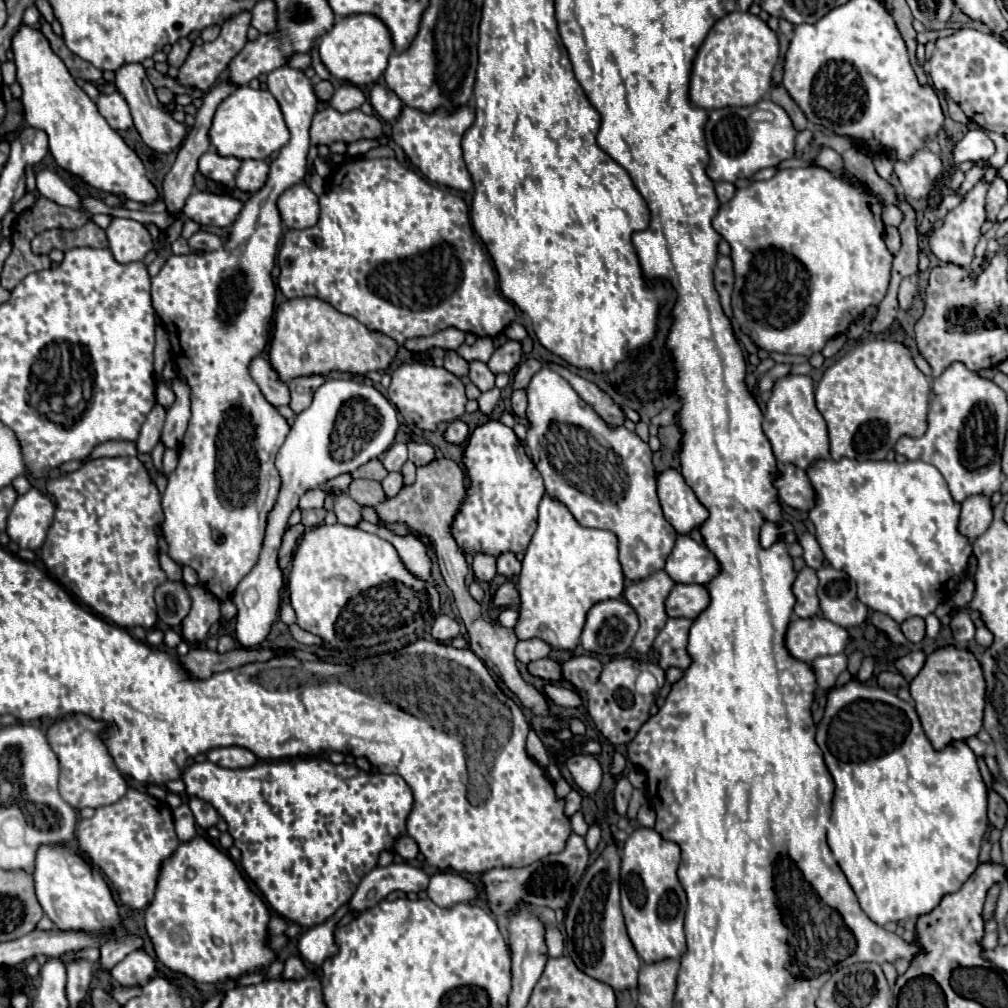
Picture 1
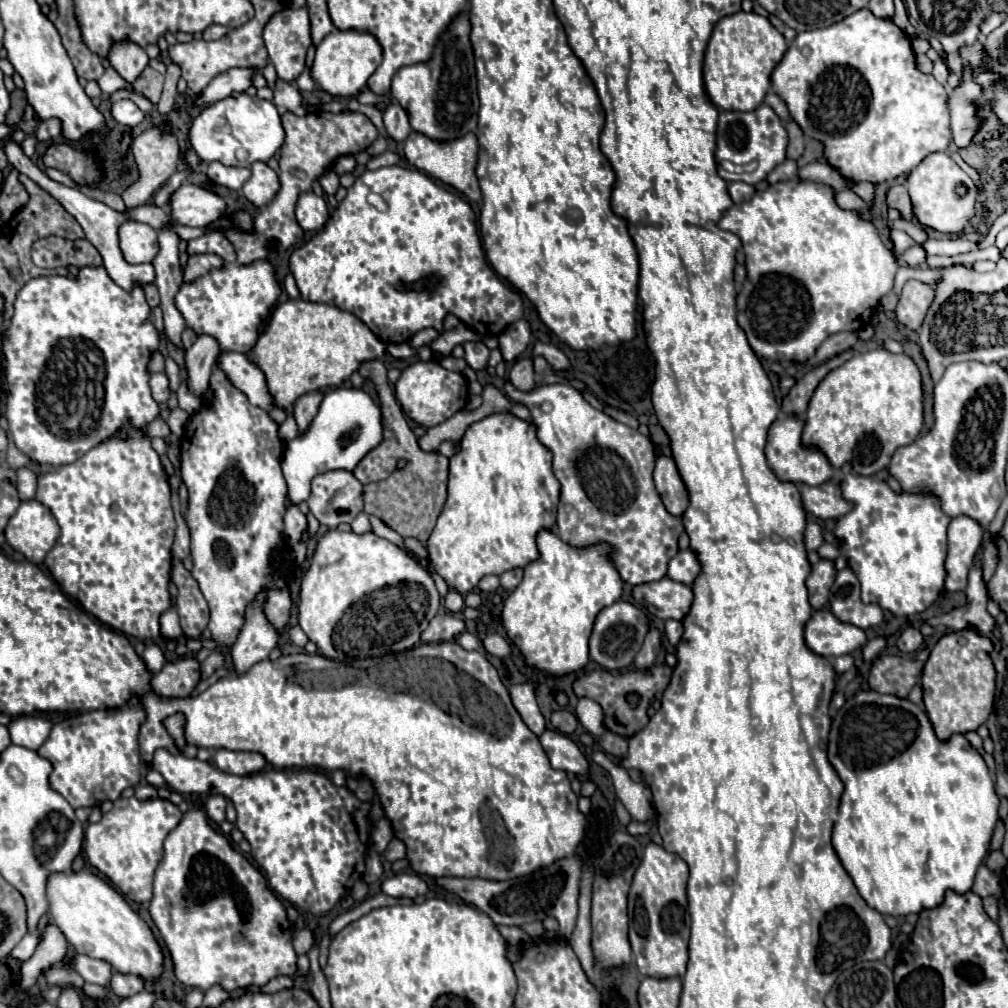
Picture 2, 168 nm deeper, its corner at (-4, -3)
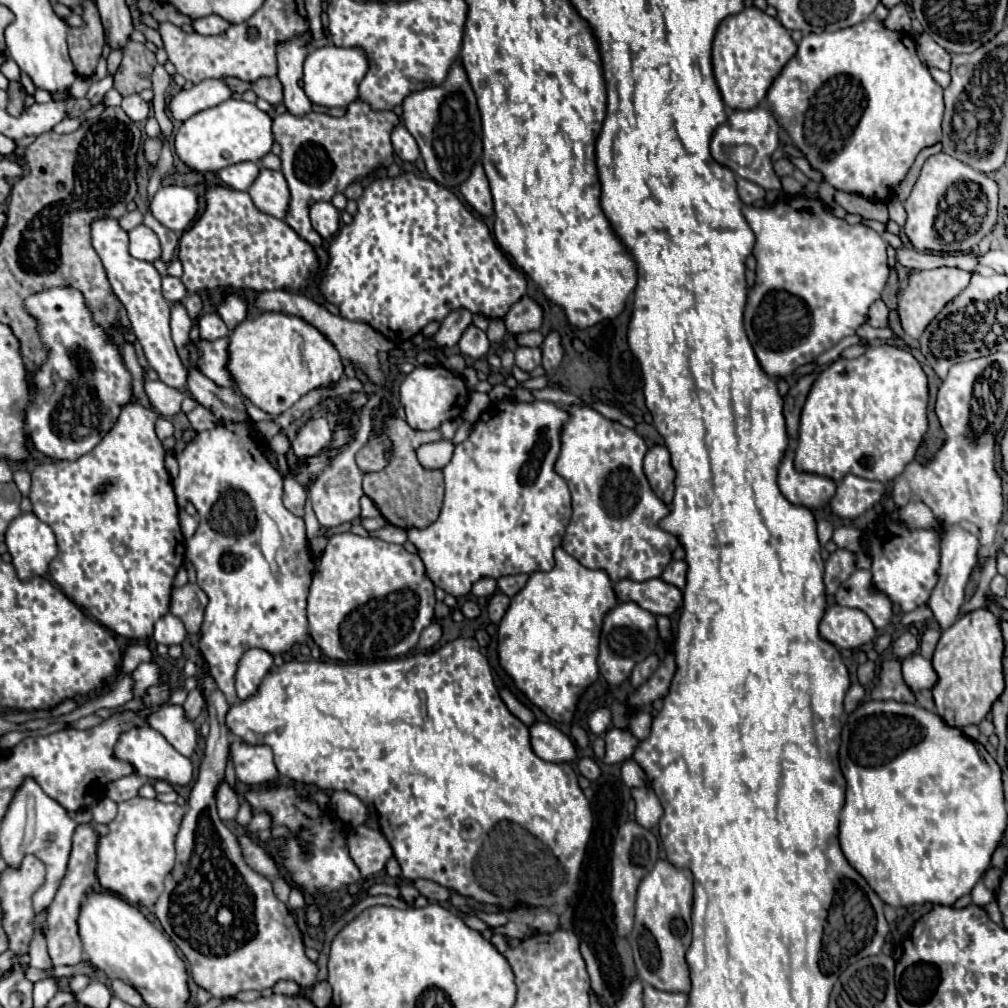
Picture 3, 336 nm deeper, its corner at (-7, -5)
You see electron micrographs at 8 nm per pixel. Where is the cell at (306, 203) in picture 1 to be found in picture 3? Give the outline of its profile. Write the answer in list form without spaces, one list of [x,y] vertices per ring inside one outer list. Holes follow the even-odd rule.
[[[315,202],[309,210],[315,232],[329,240],[339,230],[339,210],[331,202]]]

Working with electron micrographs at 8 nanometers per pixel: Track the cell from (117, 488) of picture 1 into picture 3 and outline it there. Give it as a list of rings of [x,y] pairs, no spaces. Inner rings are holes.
[[[131,402],[129,406],[125,406],[121,410],[121,416],[117,420],[117,424],[109,430],[109,434],[103,436],[103,442],[99,442],[99,446],[95,446],[95,450],[91,450],[89,454],[85,454],[83,458],[79,458],[77,462],[51,462],[51,464],[41,464],[31,472],[33,484],[31,484],[31,494],[29,500],[33,504],[33,514],[45,522],[47,526],[51,526],[51,530],[57,536],[57,546],[59,546],[59,554],[51,560],[49,564],[49,574],[55,580],[55,584],[79,606],[83,608],[91,618],[95,618],[99,624],[103,624],[105,628],[109,628],[111,632],[131,638],[131,640],[145,640],[153,636],[153,626],[155,622],[165,616],[169,612],[169,604],[171,604],[171,586],[173,586],[173,578],[175,572],[179,570],[179,566],[183,564],[185,558],[185,538],[181,534],[179,528],[179,518],[177,518],[177,500],[175,500],[175,492],[173,492],[173,482],[171,476],[163,464],[165,452],[163,446],[155,434],[155,422],[157,422],[159,414],[155,410],[143,408],[137,402]]]

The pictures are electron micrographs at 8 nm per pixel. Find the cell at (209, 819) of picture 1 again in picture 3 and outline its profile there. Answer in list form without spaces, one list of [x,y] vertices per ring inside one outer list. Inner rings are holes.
[[[227,782],[221,784],[221,788],[217,790],[217,810],[221,820],[233,820],[237,814],[239,802],[237,802],[237,794],[227,786]]]

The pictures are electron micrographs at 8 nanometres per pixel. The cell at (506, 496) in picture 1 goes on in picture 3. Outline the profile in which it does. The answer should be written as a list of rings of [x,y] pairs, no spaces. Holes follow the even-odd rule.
[[[503,400],[503,402],[495,402],[491,404],[481,416],[479,420],[475,422],[473,426],[473,432],[469,434],[469,438],[463,442],[463,444],[457,444],[455,446],[455,454],[451,458],[451,462],[443,468],[443,474],[445,474],[445,500],[443,500],[443,508],[441,508],[441,514],[439,518],[427,526],[425,530],[407,530],[407,539],[413,542],[419,550],[419,556],[425,564],[425,570],[427,570],[427,576],[437,584],[441,586],[447,594],[453,594],[455,598],[459,596],[467,596],[471,592],[471,586],[479,580],[479,578],[501,578],[501,576],[507,576],[507,574],[517,574],[517,572],[525,572],[525,574],[531,574],[531,572],[539,572],[539,570],[551,570],[555,566],[553,562],[553,550],[561,544],[563,540],[563,534],[565,534],[565,526],[569,522],[569,516],[571,516],[571,494],[569,494],[569,488],[567,484],[563,482],[563,478],[559,478],[555,472],[553,472],[553,464],[555,464],[555,458],[559,454],[559,430],[563,426],[563,422],[567,420],[567,412],[563,408],[559,408],[557,404],[553,402],[541,402],[541,400],[535,400],[531,404],[523,404],[523,402],[513,402],[513,400]],[[541,438],[549,438],[549,454],[535,454],[535,446]]]

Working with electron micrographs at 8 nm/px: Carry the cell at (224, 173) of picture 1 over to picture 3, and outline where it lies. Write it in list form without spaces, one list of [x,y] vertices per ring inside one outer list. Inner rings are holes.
[[[241,162],[241,164],[233,164],[233,166],[227,166],[223,170],[219,170],[219,178],[225,186],[233,188],[233,190],[241,190],[245,192],[257,178],[259,174],[259,166],[253,164],[253,162]]]

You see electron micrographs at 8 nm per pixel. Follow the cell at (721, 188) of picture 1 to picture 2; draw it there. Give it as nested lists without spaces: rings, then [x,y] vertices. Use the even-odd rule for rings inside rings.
[[[730,182],[728,192],[730,192],[730,198],[738,204],[738,202],[744,202],[744,200],[750,200],[754,196],[756,188],[750,186],[750,184],[744,184],[744,182]]]

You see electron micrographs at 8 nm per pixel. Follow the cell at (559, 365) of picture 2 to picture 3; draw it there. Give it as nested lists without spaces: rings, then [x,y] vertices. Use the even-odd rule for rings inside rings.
[[[537,330],[527,332],[527,334],[519,334],[515,340],[519,342],[519,346],[529,346],[529,348],[541,348],[543,346],[543,334]]]

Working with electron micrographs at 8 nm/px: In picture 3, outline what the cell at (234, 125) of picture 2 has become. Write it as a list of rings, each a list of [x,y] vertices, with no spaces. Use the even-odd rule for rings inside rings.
[[[229,98],[219,106],[201,110],[199,114],[185,120],[175,134],[175,152],[189,168],[197,172],[217,172],[223,166],[239,162],[259,164],[263,156],[271,152],[273,142],[275,134],[271,116],[251,102]]]

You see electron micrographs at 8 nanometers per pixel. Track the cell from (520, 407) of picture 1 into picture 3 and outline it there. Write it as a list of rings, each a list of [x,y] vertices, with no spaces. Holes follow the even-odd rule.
[[[517,348],[515,350],[515,364],[523,370],[523,372],[531,372],[535,366],[541,364],[541,350],[539,348]]]

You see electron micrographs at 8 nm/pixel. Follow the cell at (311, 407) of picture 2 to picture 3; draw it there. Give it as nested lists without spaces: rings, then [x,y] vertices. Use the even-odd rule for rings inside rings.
[[[319,416],[305,422],[305,426],[297,432],[291,446],[293,452],[299,454],[299,458],[303,458],[303,454],[319,454],[319,450],[323,450],[323,446],[327,446],[329,440],[331,440],[329,422],[323,416]]]

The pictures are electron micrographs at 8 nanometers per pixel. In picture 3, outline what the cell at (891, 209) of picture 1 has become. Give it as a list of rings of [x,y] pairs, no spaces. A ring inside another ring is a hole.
[[[895,200],[889,202],[889,218],[895,220],[899,226],[905,224],[905,220],[907,220],[907,212],[905,212],[905,208],[903,208],[901,202],[895,202]]]

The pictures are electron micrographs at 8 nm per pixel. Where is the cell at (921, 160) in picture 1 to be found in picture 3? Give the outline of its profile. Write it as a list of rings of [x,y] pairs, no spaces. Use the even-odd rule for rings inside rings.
[[[939,152],[927,158],[927,162],[923,164],[921,176],[915,182],[911,196],[903,202],[903,206],[907,210],[905,234],[917,250],[937,250],[937,252],[971,250],[995,224],[997,188],[981,172],[975,172],[957,158]],[[935,220],[937,230],[933,228]]]

